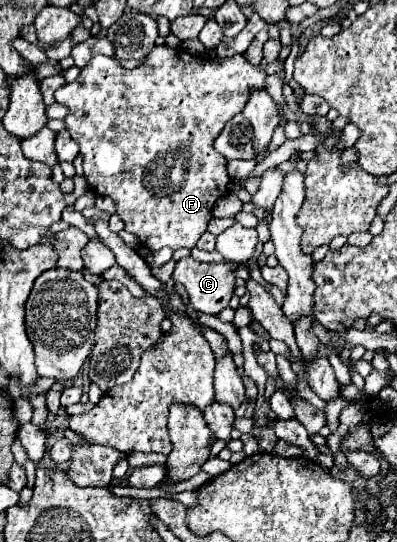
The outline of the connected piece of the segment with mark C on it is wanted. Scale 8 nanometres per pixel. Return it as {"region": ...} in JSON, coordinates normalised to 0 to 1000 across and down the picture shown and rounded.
{"region":[[[484,474],[448,482],[433,518],[463,526],[474,552],[494,574],[544,581],[574,566],[589,537],[584,489],[574,485],[504,485]]]}

